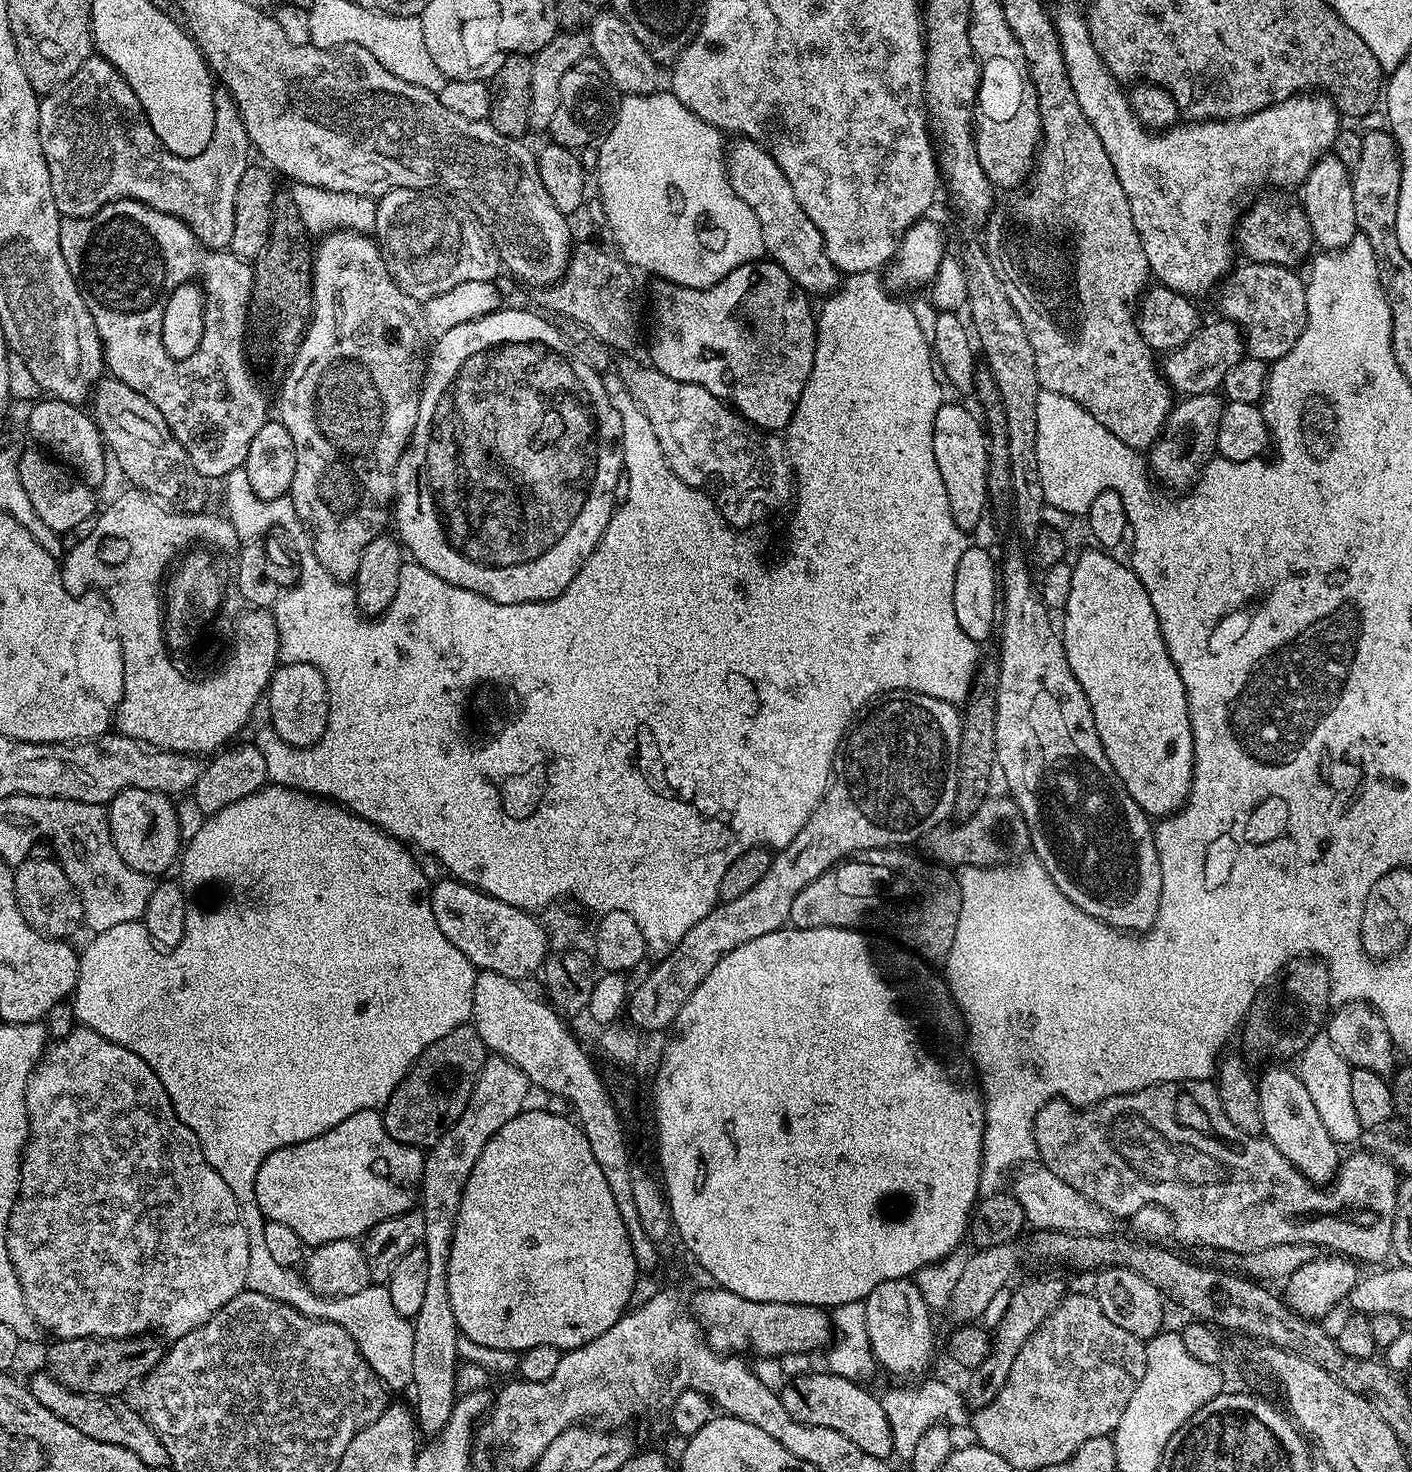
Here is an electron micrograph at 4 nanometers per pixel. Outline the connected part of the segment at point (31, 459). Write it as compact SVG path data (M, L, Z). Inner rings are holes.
M21 451L18 462L18 476L22 478L22 486L26 489L26 495L29 496L34 511L42 517L46 526L50 526L50 530L61 534L74 531L79 524L87 525L98 512L97 493L89 484L73 475L67 467L61 466L43 451L35 451Z

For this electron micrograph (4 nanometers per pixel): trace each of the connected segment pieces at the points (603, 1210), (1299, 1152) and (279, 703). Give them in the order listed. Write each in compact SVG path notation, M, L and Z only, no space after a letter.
M519 1112L478 1154L478 1162L474 1162L474 1170L470 1170L470 1178L466 1178L466 1186L462 1190L462 1202L458 1210L458 1222L454 1230L454 1238L450 1246L450 1262L448 1277L450 1307L454 1314L454 1322L459 1328L459 1335L470 1338L470 1342L478 1342L478 1346L490 1346L494 1350L521 1353L534 1346L554 1346L561 1350L581 1348L586 1342L594 1342L598 1334L606 1334L614 1322L618 1322L629 1311L628 1303L632 1300L632 1291L636 1288L638 1269L634 1251L630 1246L630 1237L626 1225L618 1214L617 1203L610 1194L610 1182L606 1182L602 1174L602 1166L594 1158L594 1150L586 1138L583 1127L579 1123L567 1120L564 1116L555 1116L552 1112Z
M1272 1066L1261 1076L1258 1076L1256 1089L1258 1090L1258 1102L1262 1106L1262 1120L1264 1122L1263 1135L1282 1154L1282 1158L1289 1160L1298 1171L1308 1179L1311 1184L1328 1186L1335 1181L1336 1174L1342 1163L1342 1152L1336 1141L1326 1134L1326 1126L1322 1126L1322 1117L1318 1109L1314 1107L1314 1101L1310 1098L1310 1090L1303 1079L1300 1080L1291 1072L1288 1066Z
M281 663L268 684L266 697L272 719L271 731L283 743L301 749L314 746L320 741L328 725L328 687L326 678L322 678L313 664Z

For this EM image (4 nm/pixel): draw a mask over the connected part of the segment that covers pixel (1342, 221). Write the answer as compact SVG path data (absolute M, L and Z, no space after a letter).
M1325 154L1314 162L1310 174L1302 185L1304 200L1302 207L1310 222L1312 239L1321 249L1335 250L1345 248L1356 235L1356 219L1354 218L1354 190L1352 174L1349 168L1336 156Z

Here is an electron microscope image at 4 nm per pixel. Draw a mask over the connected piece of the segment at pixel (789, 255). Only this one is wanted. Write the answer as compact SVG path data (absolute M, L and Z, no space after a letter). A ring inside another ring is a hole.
M736 138L727 145L726 163L728 181L734 186L734 194L746 202L754 210L754 218L758 218L758 226L762 226L762 242L764 251L790 278L813 297L827 297L836 291L842 283L841 273L826 258L826 250L822 242L822 234L810 218L806 218L806 210L794 198L794 186L782 174L778 162L766 151L757 140Z

